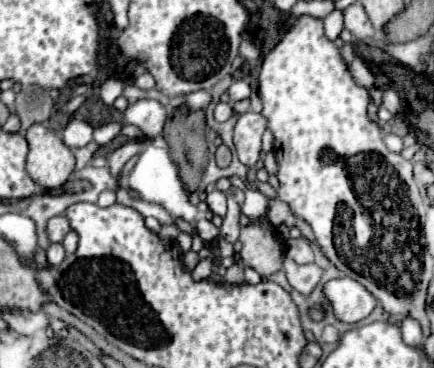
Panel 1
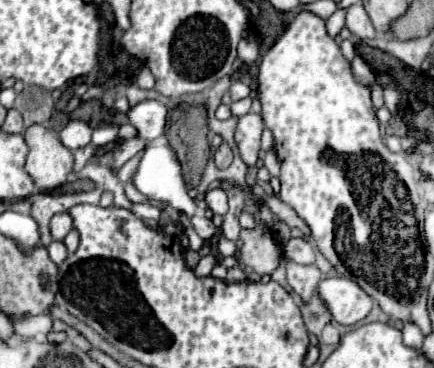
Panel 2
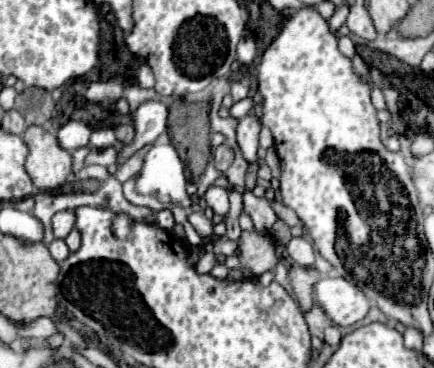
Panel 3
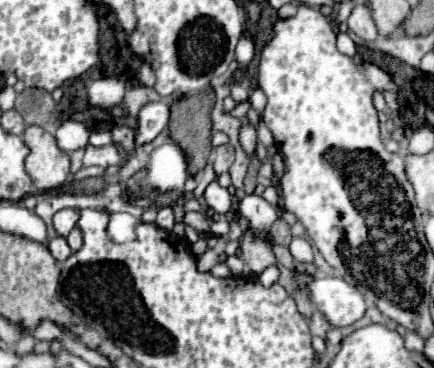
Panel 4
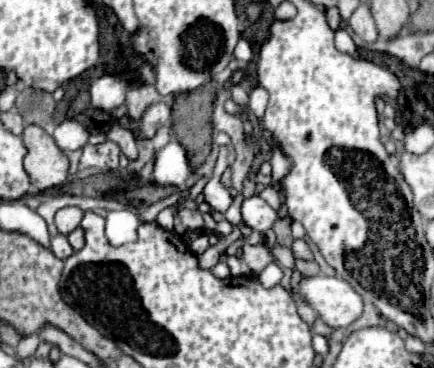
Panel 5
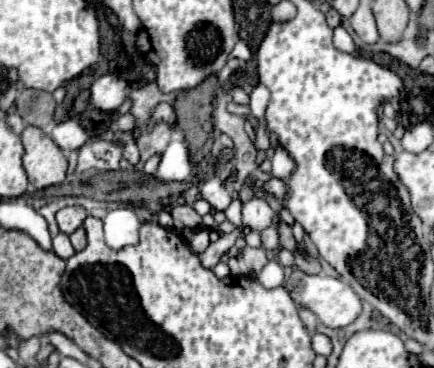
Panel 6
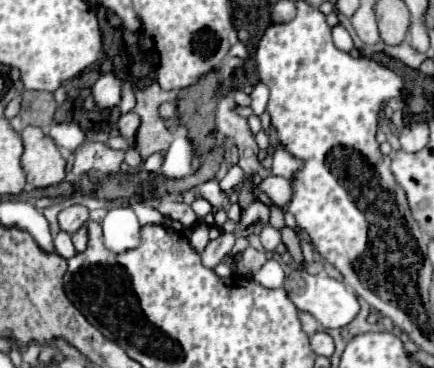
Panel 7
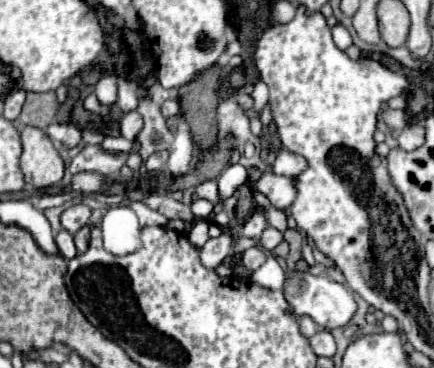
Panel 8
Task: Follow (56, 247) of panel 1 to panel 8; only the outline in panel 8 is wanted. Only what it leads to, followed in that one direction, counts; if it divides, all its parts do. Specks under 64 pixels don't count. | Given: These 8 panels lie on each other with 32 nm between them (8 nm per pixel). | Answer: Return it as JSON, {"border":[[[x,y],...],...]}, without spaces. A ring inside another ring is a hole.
{"border":[[[60,230],[60,234],[56,236],[56,244],[58,244],[58,248],[60,248],[60,254],[62,254],[66,260],[70,260],[70,258],[76,256],[74,238],[72,238],[72,234],[70,234],[68,230]]]}

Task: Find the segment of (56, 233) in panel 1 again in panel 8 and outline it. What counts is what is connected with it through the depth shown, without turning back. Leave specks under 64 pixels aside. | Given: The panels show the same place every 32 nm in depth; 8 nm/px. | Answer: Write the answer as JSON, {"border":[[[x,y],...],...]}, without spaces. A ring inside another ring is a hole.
{"border":[[[76,204],[76,206],[70,206],[68,210],[64,210],[62,214],[62,228],[68,230],[70,234],[76,234],[82,226],[88,224],[92,216],[92,210],[86,206],[86,204]]]}

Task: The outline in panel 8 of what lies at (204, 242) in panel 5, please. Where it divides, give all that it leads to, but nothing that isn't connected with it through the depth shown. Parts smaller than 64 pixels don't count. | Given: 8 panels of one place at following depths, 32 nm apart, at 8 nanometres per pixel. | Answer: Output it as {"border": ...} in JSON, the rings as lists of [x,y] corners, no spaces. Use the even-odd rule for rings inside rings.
{"border":[[[198,218],[194,224],[192,224],[192,228],[190,228],[190,232],[188,232],[188,240],[196,246],[196,248],[202,248],[204,246],[204,242],[208,240],[208,228],[210,228],[210,220],[206,220],[206,218]]]}

